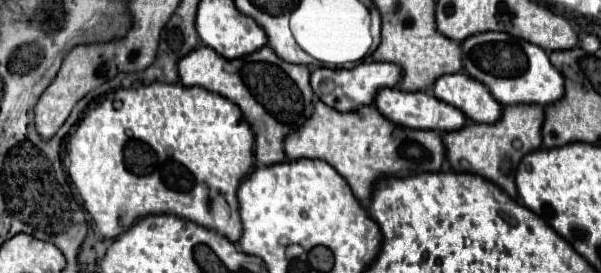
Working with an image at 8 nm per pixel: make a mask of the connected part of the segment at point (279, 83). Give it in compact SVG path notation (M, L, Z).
M269 45L247 57L231 61L217 55L209 47L199 47L181 59L177 69L183 85L197 85L219 93L241 109L245 121L255 131L255 161L259 165L275 165L285 161L285 137L297 131L313 113L315 95L309 85L309 67L283 61L275 51L271 51Z

